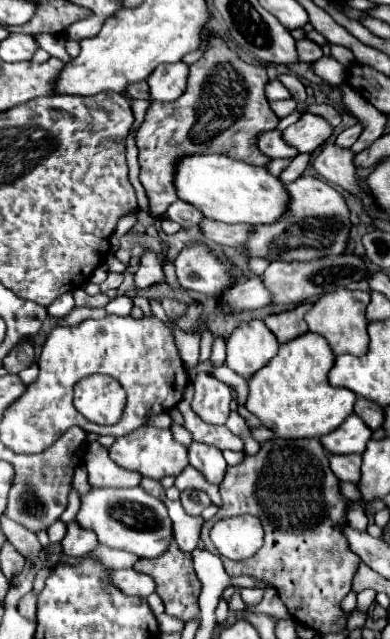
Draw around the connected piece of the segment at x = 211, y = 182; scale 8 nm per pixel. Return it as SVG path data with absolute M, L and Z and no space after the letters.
M190 155L178 161L174 171L174 187L178 193L178 199L194 205L204 217L222 221L222 223L248 223L248 225L260 225L260 223L276 223L286 213L286 191L278 177L270 175L264 167L254 167L244 161L234 161L230 157L222 155Z

